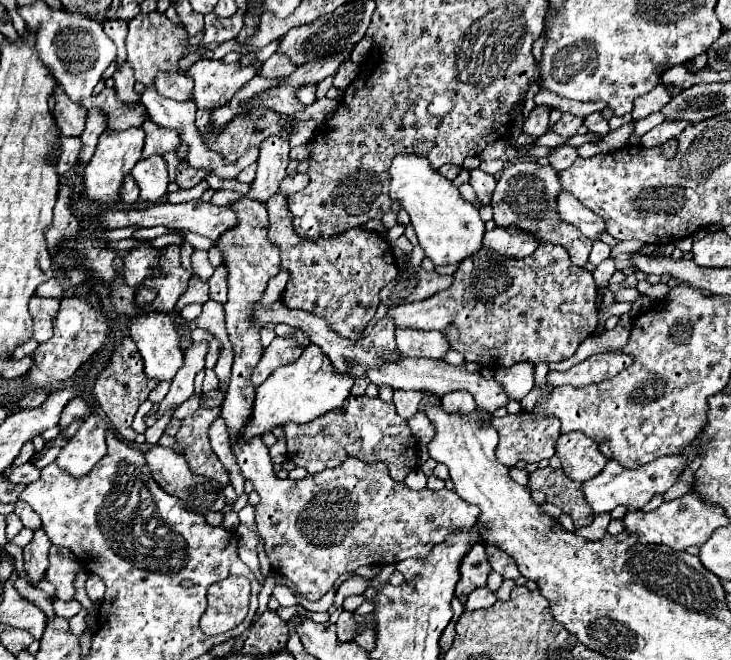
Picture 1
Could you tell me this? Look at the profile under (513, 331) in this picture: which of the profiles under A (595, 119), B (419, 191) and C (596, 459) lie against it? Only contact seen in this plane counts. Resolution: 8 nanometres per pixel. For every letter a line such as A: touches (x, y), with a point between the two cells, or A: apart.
A: apart
B: touches (470, 255)
C: apart

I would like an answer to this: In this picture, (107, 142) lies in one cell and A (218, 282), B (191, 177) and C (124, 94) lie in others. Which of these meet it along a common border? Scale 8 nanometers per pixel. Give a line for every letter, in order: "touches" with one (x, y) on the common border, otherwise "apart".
A: apart
B: apart
C: apart

